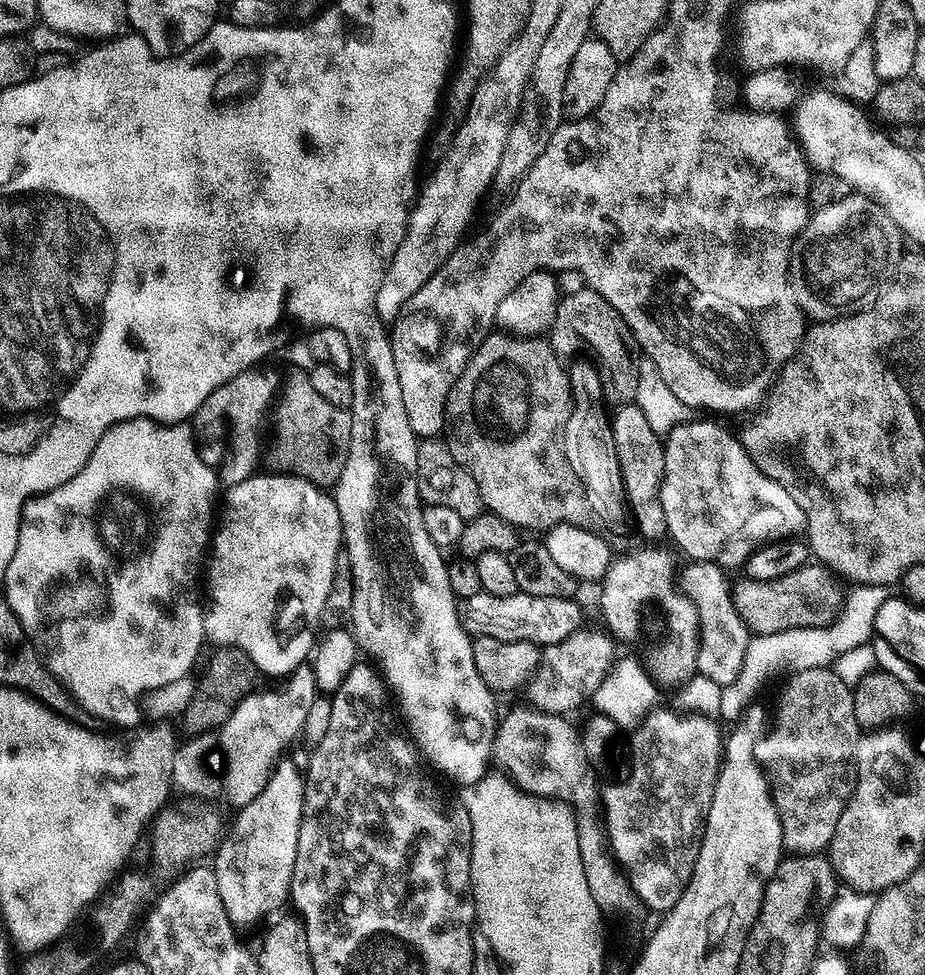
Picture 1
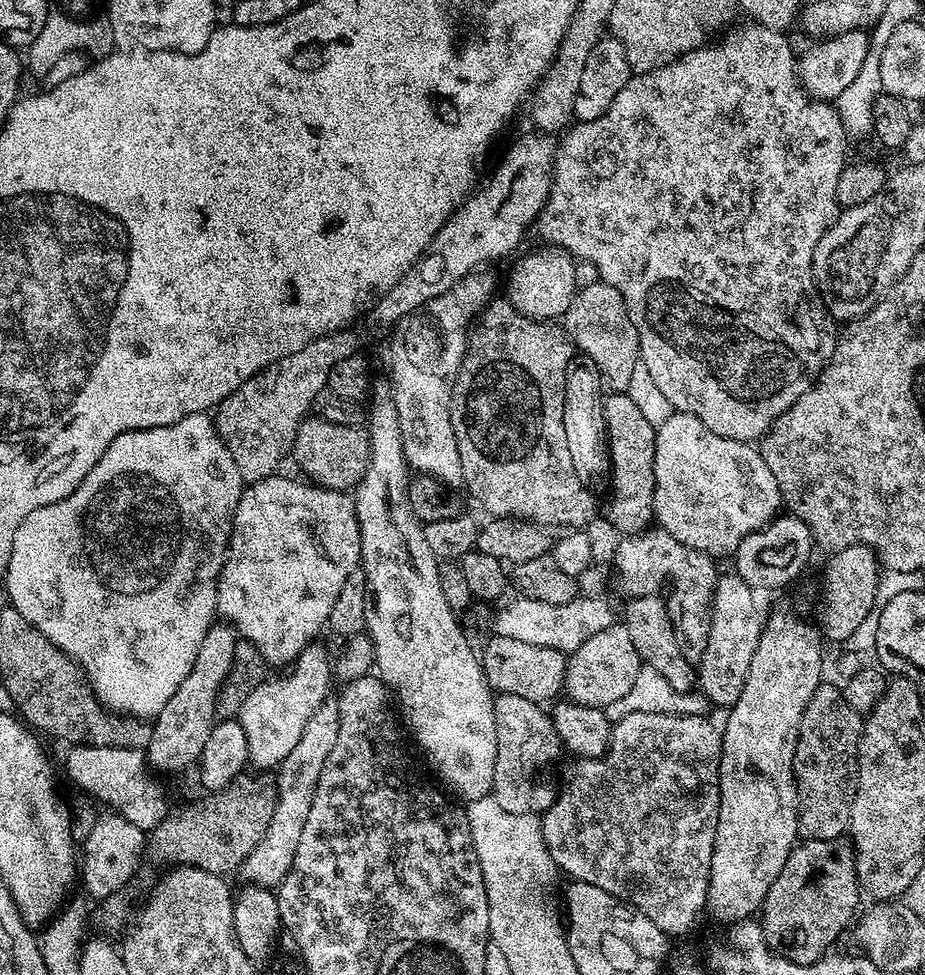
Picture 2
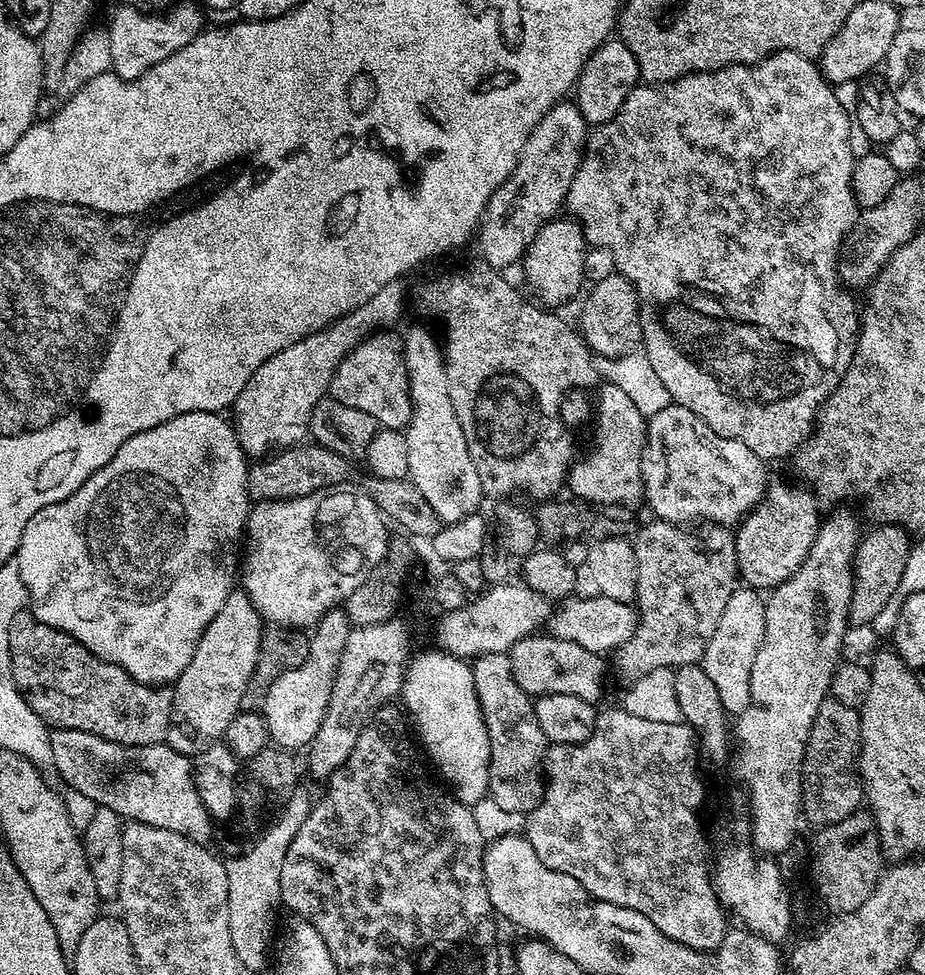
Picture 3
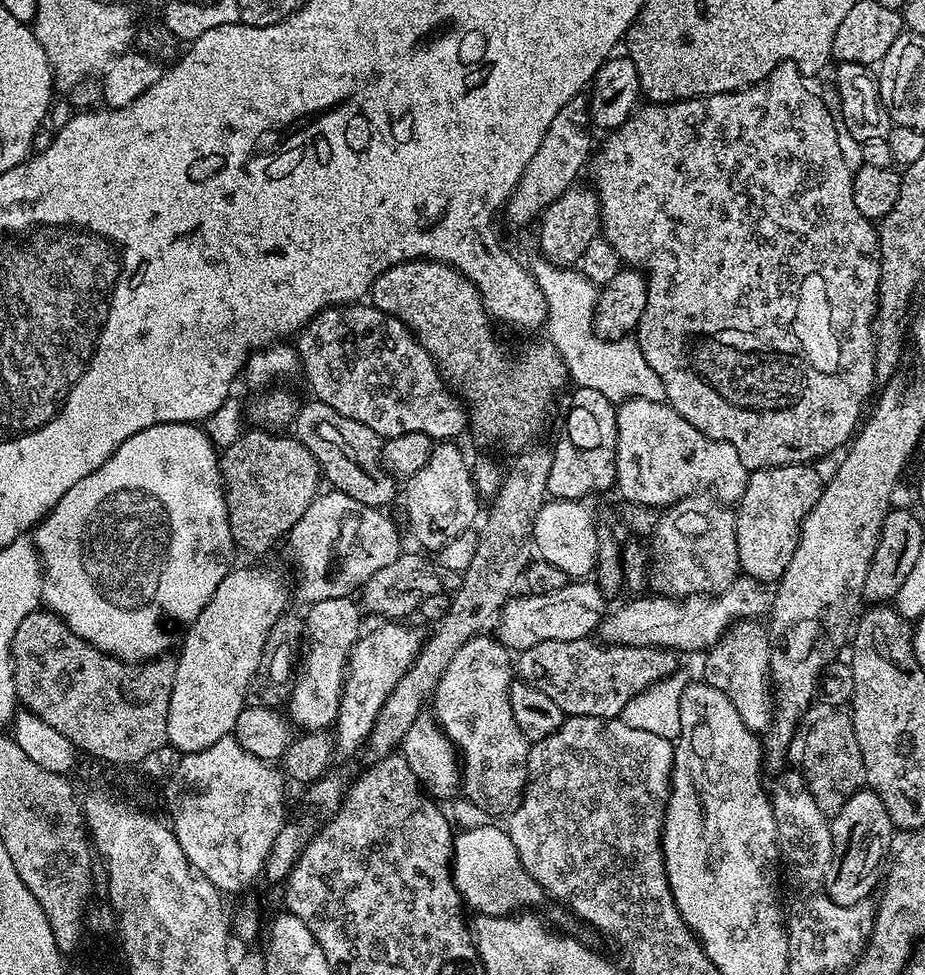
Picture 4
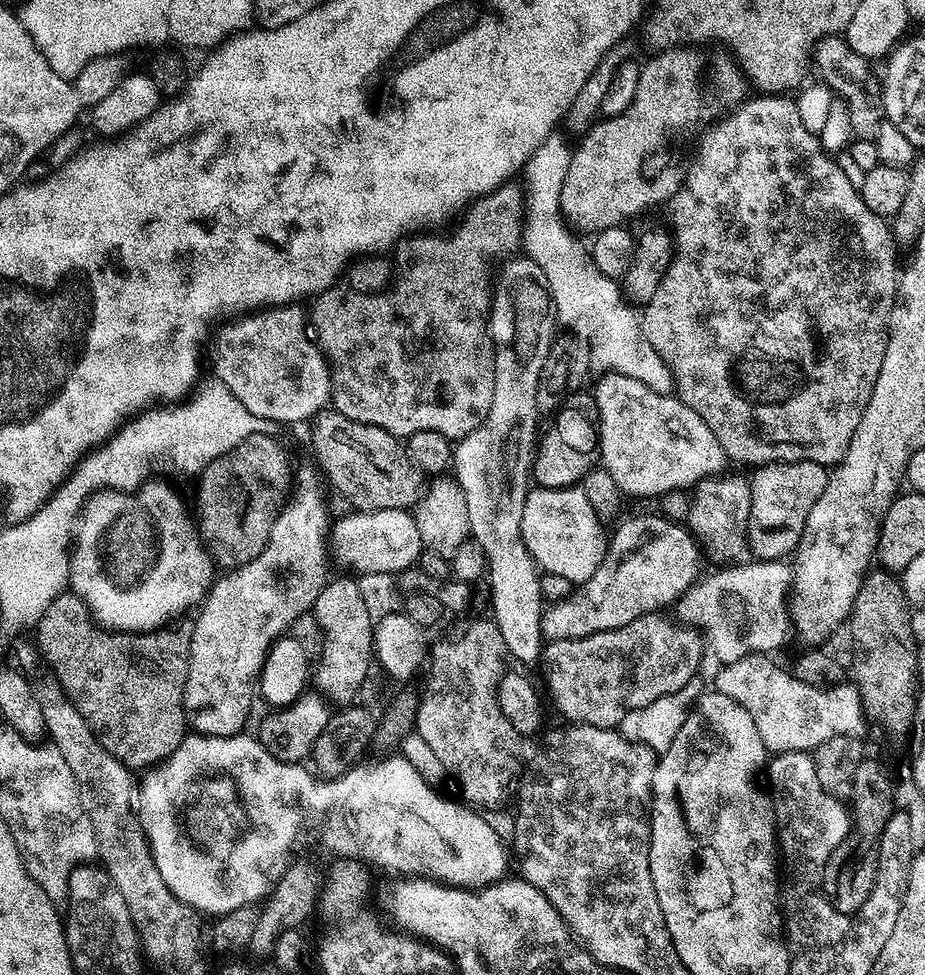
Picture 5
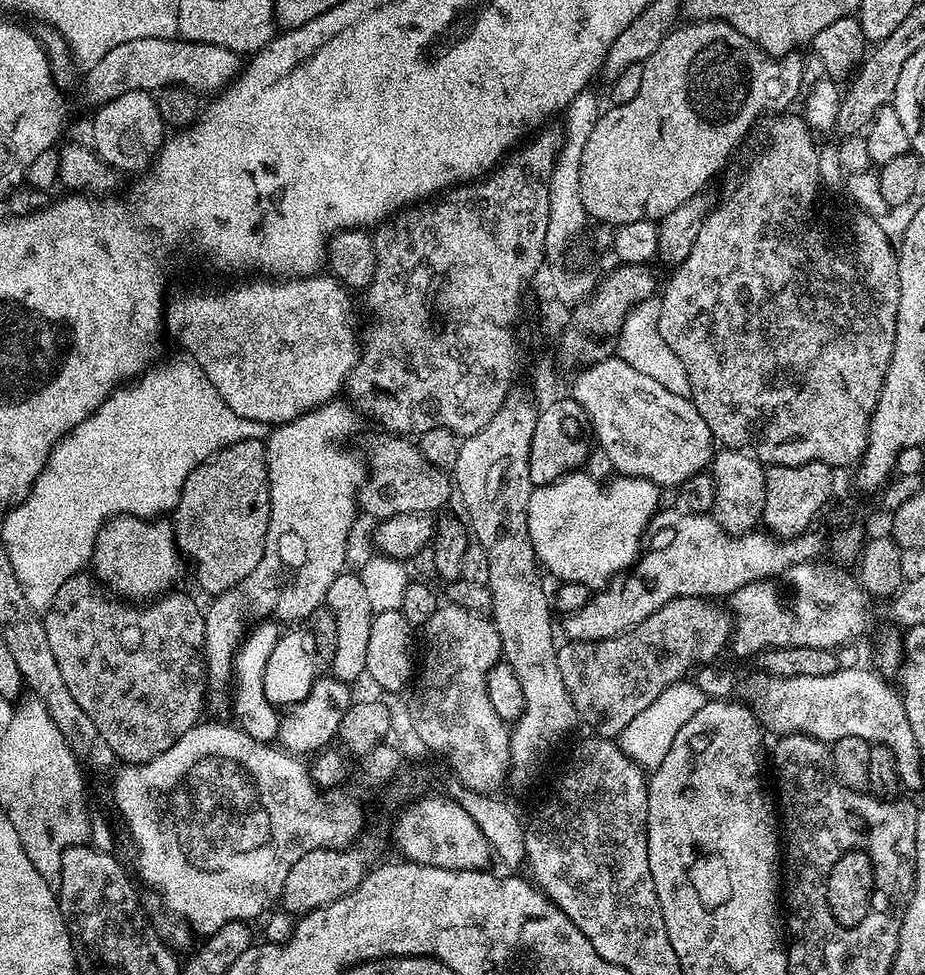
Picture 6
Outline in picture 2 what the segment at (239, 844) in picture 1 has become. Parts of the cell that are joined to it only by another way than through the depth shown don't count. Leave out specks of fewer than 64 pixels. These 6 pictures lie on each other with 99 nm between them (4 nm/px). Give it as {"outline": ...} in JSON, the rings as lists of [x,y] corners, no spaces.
{"outline":[[[329,698],[319,704],[306,722],[306,730],[302,738],[298,738],[298,746],[290,750],[290,754],[280,763],[278,775],[274,783],[278,793],[276,809],[272,821],[266,826],[262,838],[254,850],[240,863],[239,875],[244,875],[249,885],[279,886],[286,879],[288,872],[293,870],[295,852],[302,837],[302,828],[306,825],[307,815],[318,786],[318,778],[322,774],[322,766],[326,758],[330,758],[330,750],[334,750],[334,742],[338,740],[340,725],[340,706],[335,699]]]}

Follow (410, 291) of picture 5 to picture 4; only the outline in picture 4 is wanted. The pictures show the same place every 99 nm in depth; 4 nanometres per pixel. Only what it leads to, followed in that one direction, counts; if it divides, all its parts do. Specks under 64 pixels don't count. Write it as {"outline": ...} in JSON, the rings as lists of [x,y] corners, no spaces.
{"outline":[[[353,302],[324,308],[316,314],[315,320],[300,329],[294,347],[300,354],[302,376],[312,387],[311,395],[326,402],[326,406],[334,406],[338,414],[346,414],[346,418],[354,418],[354,422],[370,426],[376,436],[391,438],[415,432],[460,432],[469,427],[461,397],[448,387],[440,369],[432,361],[432,355],[397,316],[386,315],[373,308],[371,303]]]}

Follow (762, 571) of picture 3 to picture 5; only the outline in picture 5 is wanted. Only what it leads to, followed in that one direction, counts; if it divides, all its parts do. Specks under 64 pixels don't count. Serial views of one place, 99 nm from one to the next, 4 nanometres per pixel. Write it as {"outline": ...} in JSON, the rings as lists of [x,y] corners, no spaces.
{"outline":[[[809,460],[785,464],[762,464],[750,476],[750,518],[748,519],[748,550],[757,561],[784,560],[796,551],[810,514],[810,506],[818,502],[826,490],[829,469]]]}

